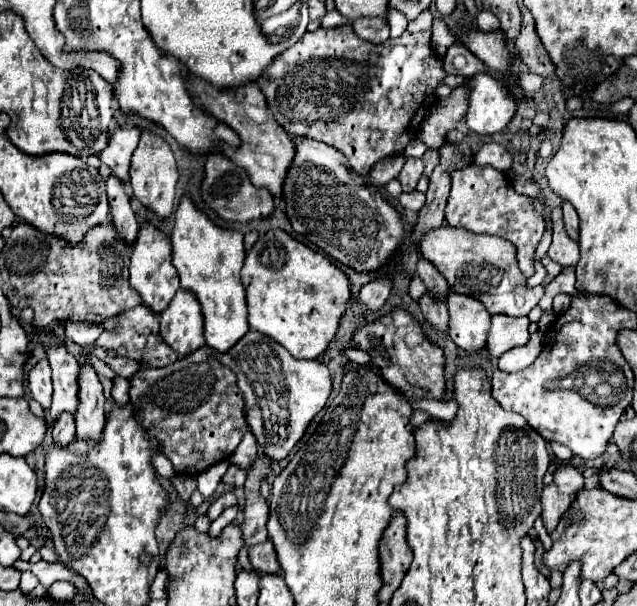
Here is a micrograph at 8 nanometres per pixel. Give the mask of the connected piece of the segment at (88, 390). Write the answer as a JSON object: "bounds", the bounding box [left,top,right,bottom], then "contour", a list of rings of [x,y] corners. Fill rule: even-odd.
{"bounds":[76,364,106,442],"contour":[[[90,364],[82,366],[80,374],[80,404],[76,412],[76,438],[100,442],[104,422],[106,422],[106,398],[102,394],[102,384]]]}

